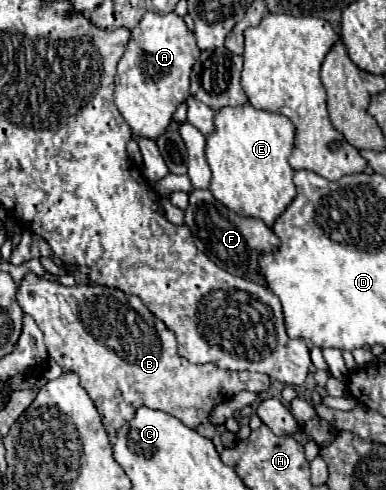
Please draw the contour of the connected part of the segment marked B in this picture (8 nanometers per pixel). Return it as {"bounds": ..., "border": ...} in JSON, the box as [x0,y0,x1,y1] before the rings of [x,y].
{"bounds":[16,272,270,436],"border":[[[28,272],[18,284],[16,300],[20,308],[26,314],[30,314],[42,330],[50,358],[56,360],[64,370],[70,370],[80,378],[80,386],[88,392],[110,436],[114,436],[140,406],[168,412],[176,416],[184,426],[196,428],[198,424],[208,420],[208,414],[214,406],[218,406],[224,400],[230,400],[238,392],[250,390],[262,394],[270,388],[270,378],[266,374],[230,372],[218,368],[216,364],[190,364],[188,360],[178,356],[174,334],[142,304],[138,296],[128,296],[122,290],[86,284],[76,284],[68,288],[60,282],[52,282],[36,276],[34,272]]]}

